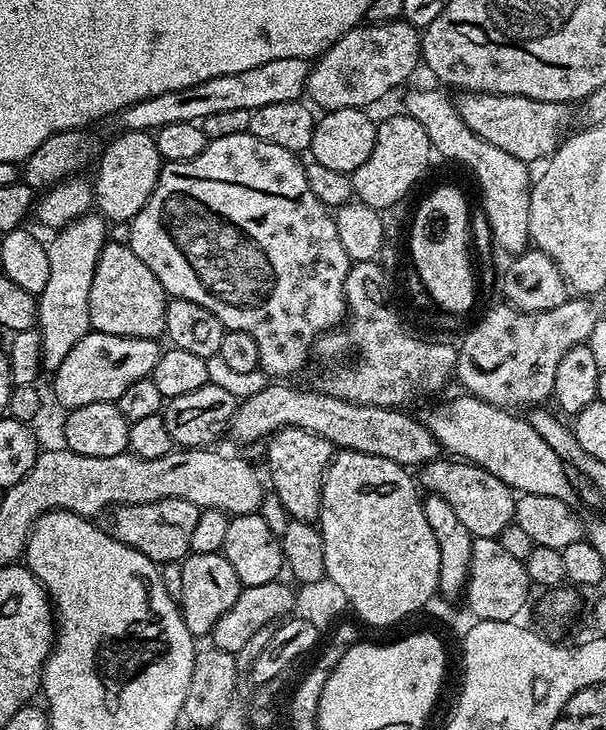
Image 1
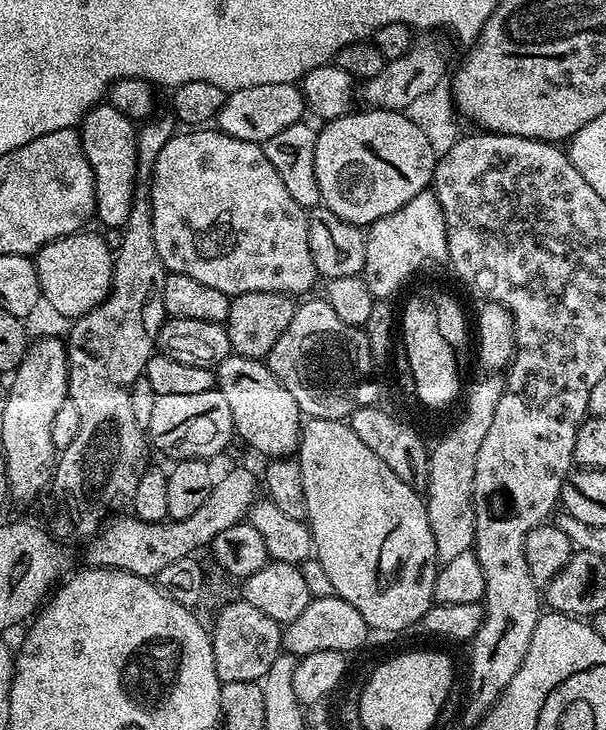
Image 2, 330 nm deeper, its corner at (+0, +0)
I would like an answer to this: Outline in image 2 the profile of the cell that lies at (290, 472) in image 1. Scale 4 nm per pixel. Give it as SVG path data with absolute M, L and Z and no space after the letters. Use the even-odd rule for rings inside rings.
M233 354L221 362L215 374L218 390L230 405L232 426L239 439L241 436L264 458L288 458L299 449L302 431L300 407L264 360Z

